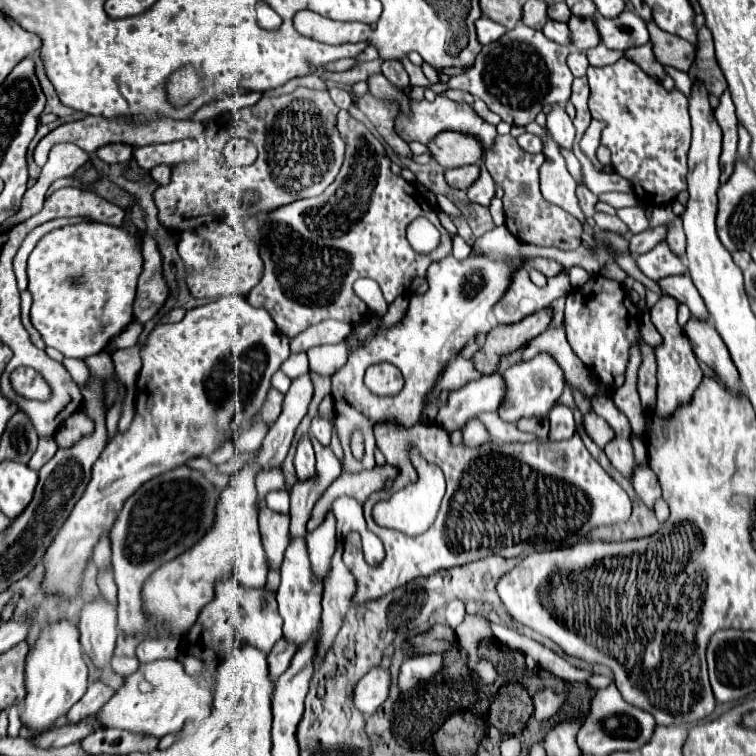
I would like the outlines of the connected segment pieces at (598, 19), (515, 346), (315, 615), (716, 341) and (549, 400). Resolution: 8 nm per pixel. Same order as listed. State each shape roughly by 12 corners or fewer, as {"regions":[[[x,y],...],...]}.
{"regions":[[[632,11],[592,21],[600,43],[624,51],[648,43],[648,29]],[[552,311],[496,325],[472,355],[476,371],[498,373],[500,357],[546,331]],[[302,537],[290,539],[276,593],[284,637],[320,625],[324,587]],[[690,319],[684,331],[696,357],[742,393],[738,369],[710,323]],[[546,353],[502,373],[498,415],[546,417],[564,373]]]}

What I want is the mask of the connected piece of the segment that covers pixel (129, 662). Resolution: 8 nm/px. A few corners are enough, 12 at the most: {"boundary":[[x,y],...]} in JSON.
{"boundary":[[112,657],[110,667],[118,675],[138,669],[136,657]]}

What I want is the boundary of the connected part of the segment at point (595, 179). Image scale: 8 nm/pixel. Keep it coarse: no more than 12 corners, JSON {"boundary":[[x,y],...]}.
{"boundary":[[582,149],[574,155],[582,161],[584,183],[592,193],[630,193],[632,185],[616,173],[598,173]]}

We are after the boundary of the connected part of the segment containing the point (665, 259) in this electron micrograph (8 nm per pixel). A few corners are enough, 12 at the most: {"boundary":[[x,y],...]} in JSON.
{"boundary":[[666,241],[636,257],[652,281],[688,273],[682,259]]}

